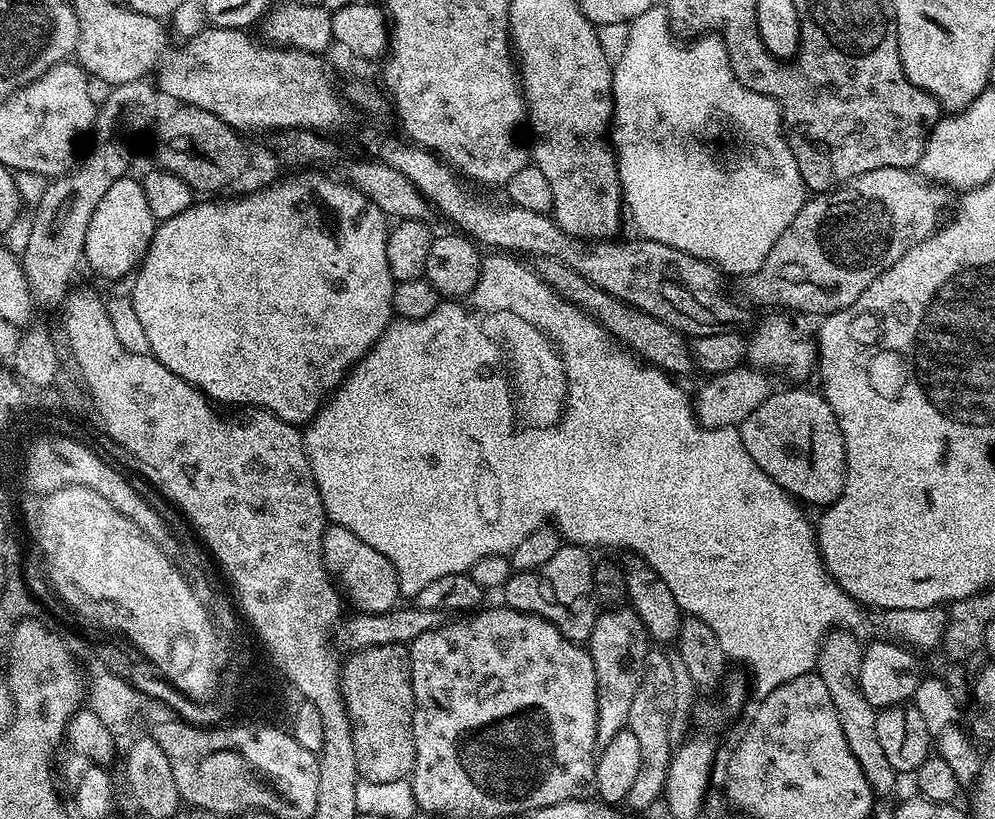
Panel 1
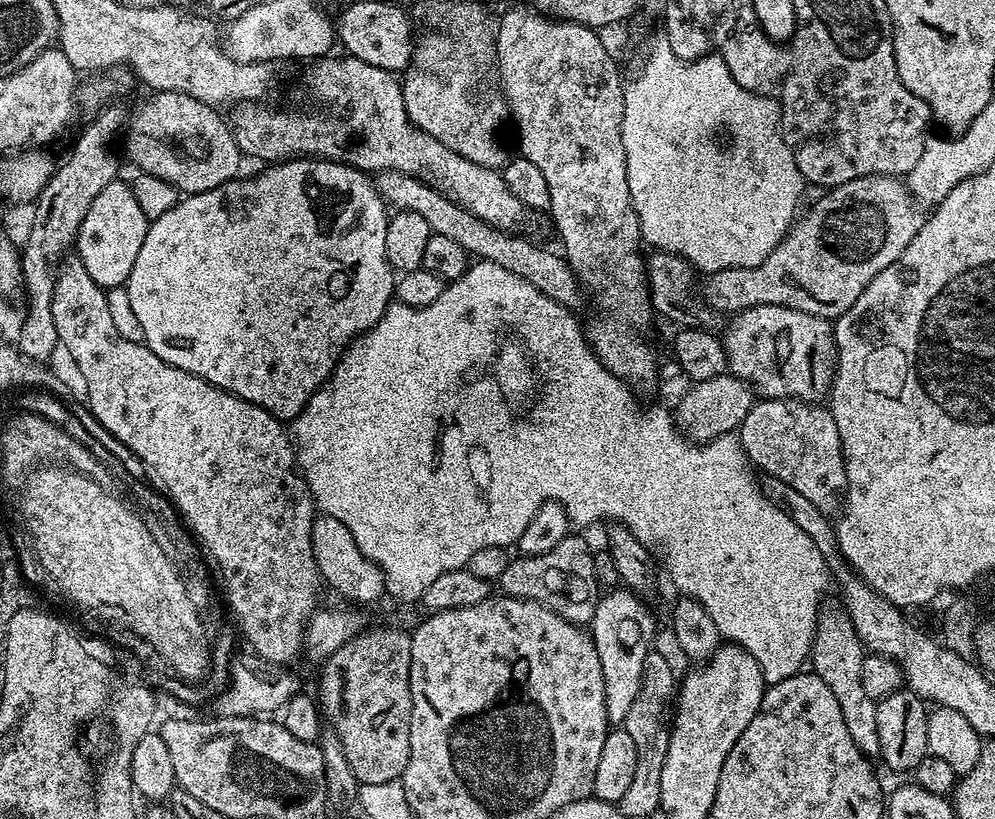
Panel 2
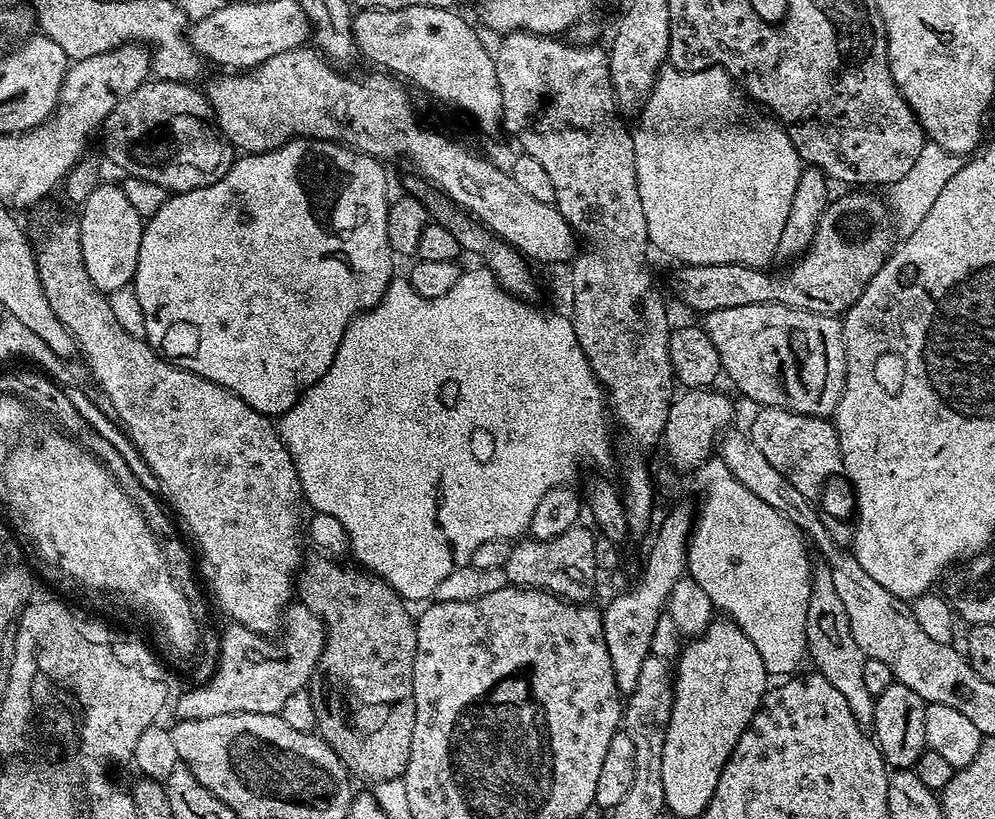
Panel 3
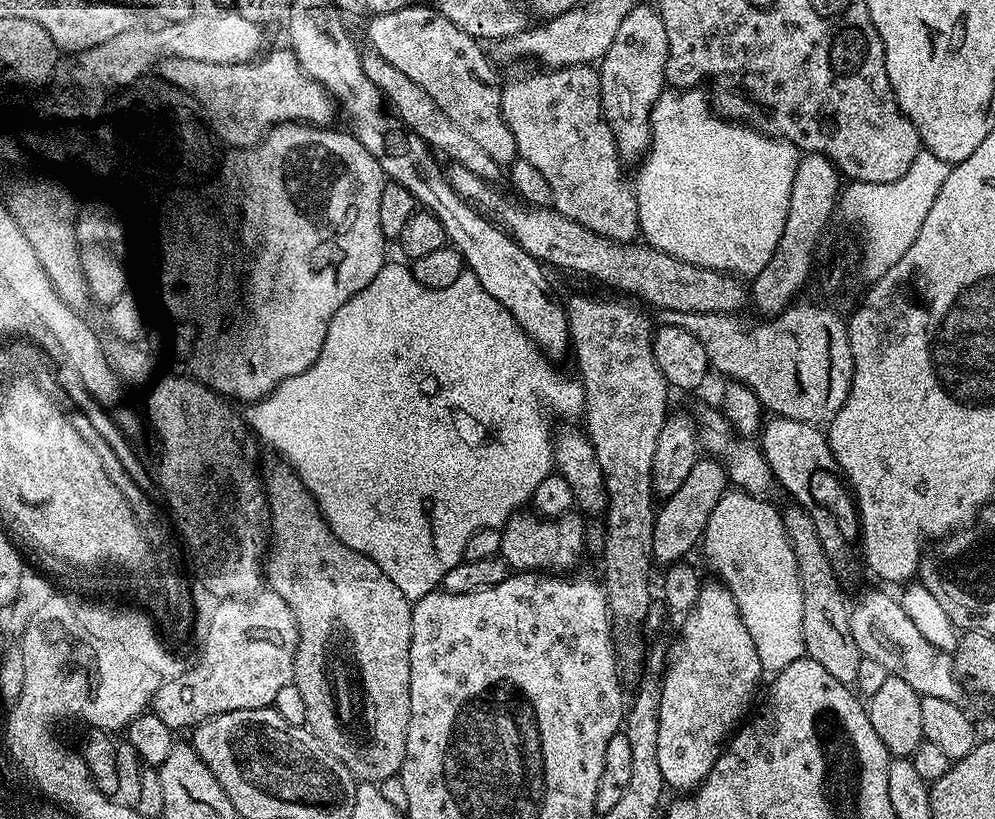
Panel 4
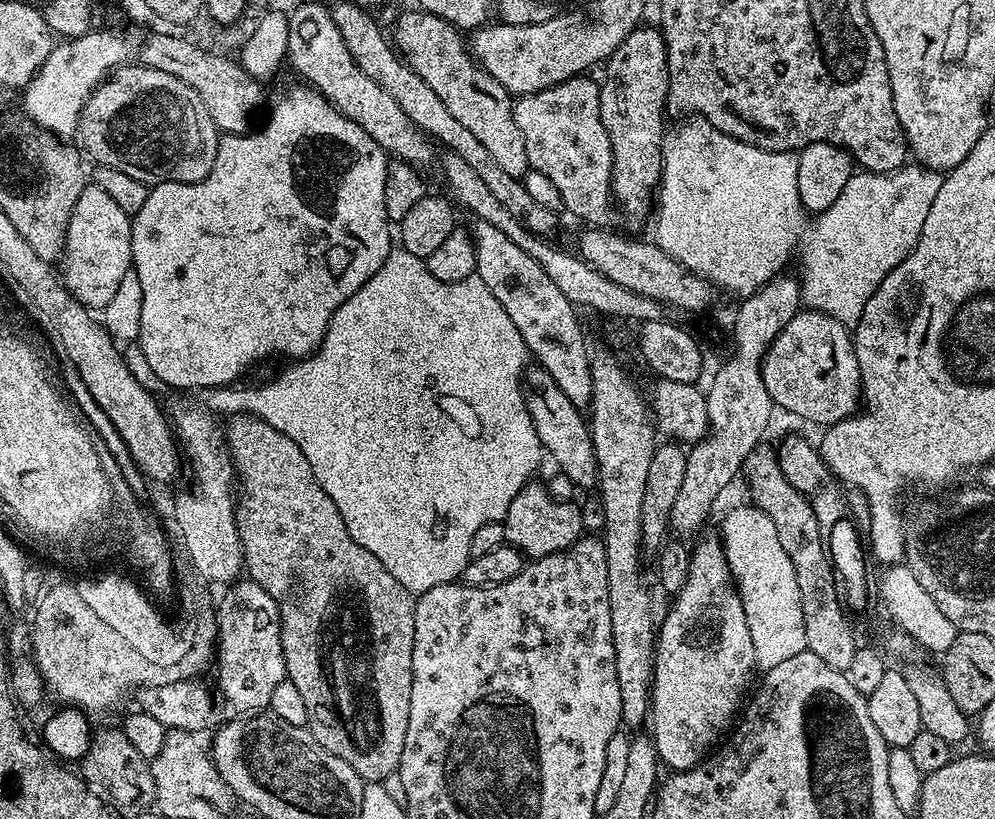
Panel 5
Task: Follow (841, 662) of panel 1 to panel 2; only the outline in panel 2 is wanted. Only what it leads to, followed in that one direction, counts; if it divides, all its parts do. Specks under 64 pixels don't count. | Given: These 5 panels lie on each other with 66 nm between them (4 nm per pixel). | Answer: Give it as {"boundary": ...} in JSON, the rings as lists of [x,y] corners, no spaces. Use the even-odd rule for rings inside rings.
{"boundary":[[[821,607],[816,616],[816,637],[812,639],[810,668],[826,686],[830,686],[834,698],[838,698],[838,706],[842,709],[842,718],[846,721],[846,730],[850,730],[850,738],[854,738],[854,746],[862,750],[869,758],[879,757],[878,746],[878,710],[877,701],[866,694],[862,687],[862,662],[866,655],[864,644],[854,630],[854,622],[850,622],[843,607]]]}

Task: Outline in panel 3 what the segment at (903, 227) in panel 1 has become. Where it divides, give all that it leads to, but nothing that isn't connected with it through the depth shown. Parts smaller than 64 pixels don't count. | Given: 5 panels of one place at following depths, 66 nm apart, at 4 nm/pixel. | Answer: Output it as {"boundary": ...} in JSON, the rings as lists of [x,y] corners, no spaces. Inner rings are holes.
{"boundary":[[[848,190],[845,196],[840,196],[829,203],[828,209],[822,214],[822,218],[818,222],[818,230],[814,234],[812,244],[809,246],[803,256],[799,260],[791,261],[787,265],[788,268],[785,272],[764,272],[768,270],[761,270],[760,268],[749,268],[746,264],[689,264],[681,267],[681,272],[677,274],[676,280],[676,292],[693,308],[697,314],[703,314],[710,310],[727,310],[729,306],[754,306],[755,304],[785,304],[791,308],[797,308],[798,310],[806,310],[807,312],[813,312],[819,316],[835,316],[843,317],[844,313],[849,308],[853,308],[858,302],[858,298],[862,298],[862,294],[866,290],[866,286],[870,282],[870,278],[874,278],[874,274],[878,274],[878,270],[884,265],[885,260],[888,259],[893,247],[894,239],[892,240],[892,232],[894,233],[894,221],[890,215],[889,209],[876,196],[871,196],[871,191],[868,190]]]}

